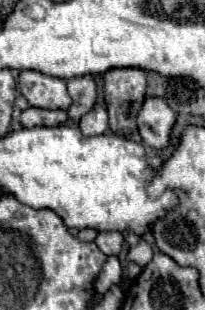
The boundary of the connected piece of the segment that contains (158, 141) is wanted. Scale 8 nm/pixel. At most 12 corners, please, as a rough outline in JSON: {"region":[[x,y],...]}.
{"region":[[146,97],[136,117],[142,141],[168,145],[174,111],[160,97]]}

